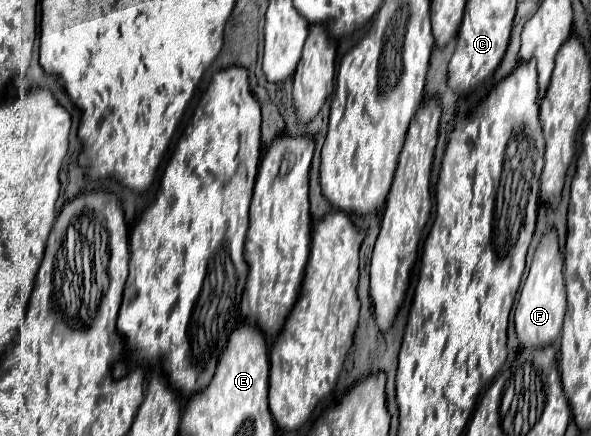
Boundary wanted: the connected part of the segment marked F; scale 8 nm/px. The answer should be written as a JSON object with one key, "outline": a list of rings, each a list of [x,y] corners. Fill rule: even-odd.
{"outline":[[[554,230],[546,232],[536,254],[532,260],[530,274],[522,286],[516,310],[514,310],[514,324],[518,340],[524,348],[542,348],[556,342],[556,338],[562,332],[562,322],[566,314],[566,286],[564,286],[564,274],[562,274],[564,258],[560,254],[558,236]]]}

